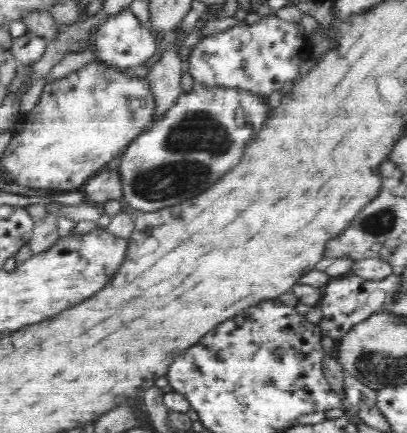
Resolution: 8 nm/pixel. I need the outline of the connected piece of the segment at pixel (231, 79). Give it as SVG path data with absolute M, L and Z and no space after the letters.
M263 16L254 24L234 26L206 36L192 49L189 73L206 85L226 85L269 96L285 82L297 81L302 63L310 60L311 45L298 21L284 21L278 16Z

